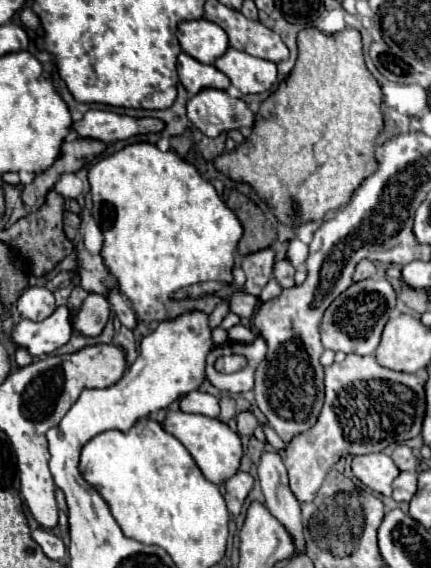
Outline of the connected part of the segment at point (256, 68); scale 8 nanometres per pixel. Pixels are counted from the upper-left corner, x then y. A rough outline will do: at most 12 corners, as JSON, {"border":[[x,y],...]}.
{"border":[[235,48],[215,66],[243,94],[267,92],[277,66]]}

